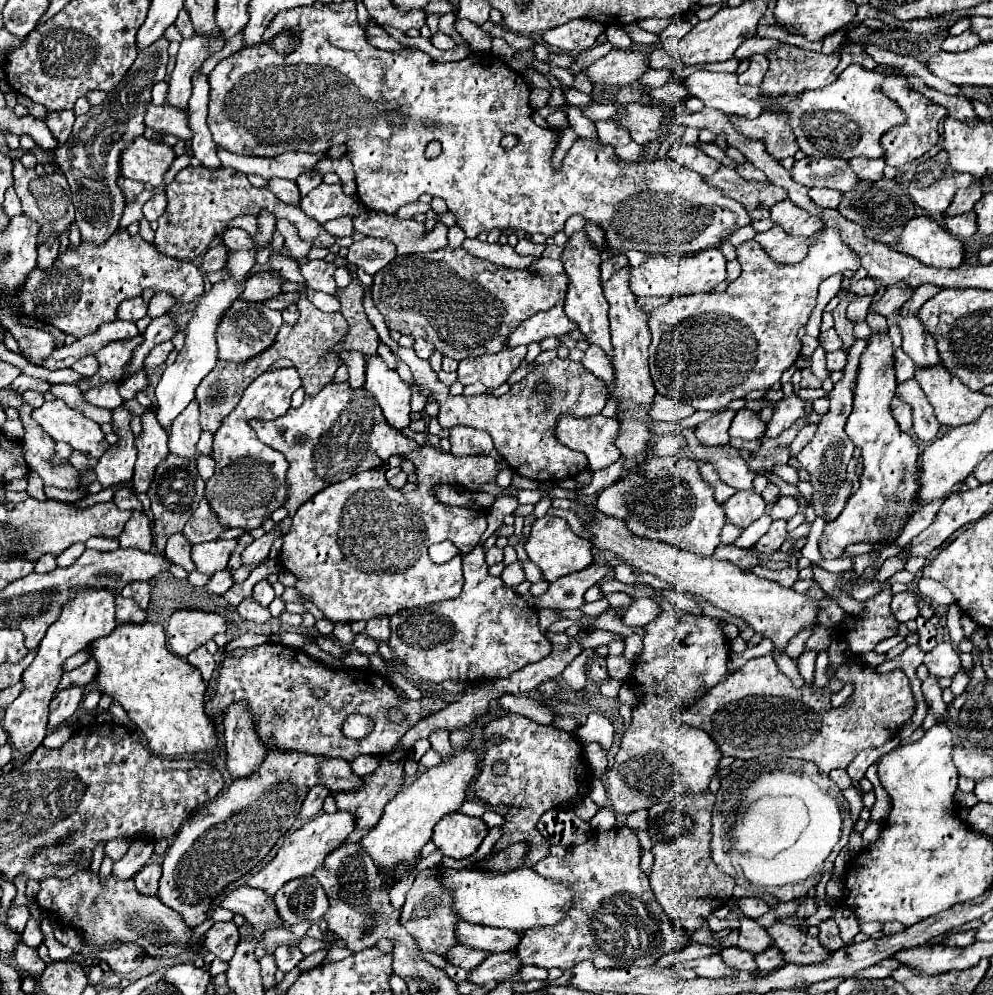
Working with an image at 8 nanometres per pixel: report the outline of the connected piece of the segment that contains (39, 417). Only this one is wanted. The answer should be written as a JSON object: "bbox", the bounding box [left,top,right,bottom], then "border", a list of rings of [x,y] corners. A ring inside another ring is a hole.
{"bbox":[31,399,109,459],"border":[[[61,399],[45,401],[31,417],[51,435],[53,441],[65,441],[73,451],[79,451],[89,459],[99,459],[109,449],[101,427],[81,411],[67,407]]]}

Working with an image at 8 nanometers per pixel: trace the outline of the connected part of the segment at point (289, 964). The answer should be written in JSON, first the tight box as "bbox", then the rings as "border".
{"bbox":[273,943,303,973],"border":[[[295,943],[279,945],[273,955],[275,955],[279,971],[283,971],[283,973],[289,973],[303,959],[303,953],[301,953],[301,949]]]}

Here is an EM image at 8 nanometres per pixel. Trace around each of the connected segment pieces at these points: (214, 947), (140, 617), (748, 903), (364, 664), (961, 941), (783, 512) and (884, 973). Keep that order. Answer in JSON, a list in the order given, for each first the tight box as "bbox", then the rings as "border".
[{"bbox":[203,921,239,961],"border":[[[233,921],[229,923],[215,923],[207,933],[203,947],[211,953],[215,953],[221,961],[229,961],[235,953],[235,945],[239,943],[239,931]]]},{"bbox":[115,595,147,625],"border":[[[121,595],[115,597],[115,619],[117,619],[117,625],[123,625],[123,623],[143,623],[147,613],[143,609],[139,609],[139,605],[131,599],[125,599]]]},{"bbox":[739,897,769,919],"border":[[[743,897],[743,899],[739,899],[739,907],[741,907],[743,913],[745,913],[747,917],[751,917],[751,919],[757,919],[757,917],[761,917],[763,913],[769,911],[769,905],[767,905],[763,899],[759,899],[759,897]]]},{"bbox":[341,651,369,669],"border":[[[357,651],[347,653],[347,657],[341,659],[341,663],[343,663],[347,669],[367,669],[367,667],[369,667],[367,655],[361,655],[361,653],[357,653]]]},{"bbox":[943,929,975,947],"border":[[[969,929],[969,931],[959,931],[959,933],[953,933],[949,935],[943,945],[949,945],[949,947],[967,947],[975,941],[975,931]]]},{"bbox":[771,497,797,521],"border":[[[781,497],[779,503],[771,509],[771,519],[789,521],[797,513],[797,501],[793,497]]]},{"bbox":[855,957,901,979],"border":[[[891,957],[891,959],[879,961],[879,963],[863,969],[861,973],[855,973],[855,979],[885,979],[885,977],[889,977],[897,967],[901,967],[901,963]]]}]

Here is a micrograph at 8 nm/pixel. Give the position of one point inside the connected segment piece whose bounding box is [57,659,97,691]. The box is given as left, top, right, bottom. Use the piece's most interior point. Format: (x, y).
(83, 675)

